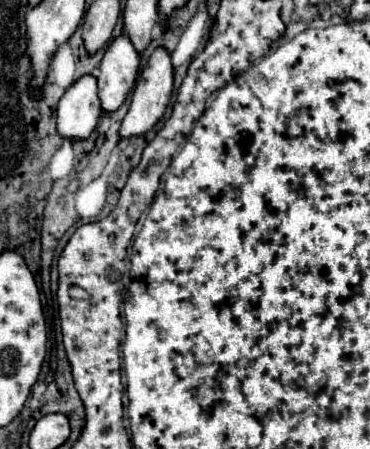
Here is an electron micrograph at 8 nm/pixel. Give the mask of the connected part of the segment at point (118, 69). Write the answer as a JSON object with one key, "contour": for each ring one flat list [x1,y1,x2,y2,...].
{"contour":[[120,34,108,46,98,72,98,96,102,102,102,110,118,110,126,94,134,88,138,70,140,54,138,50,134,50,128,34]]}

